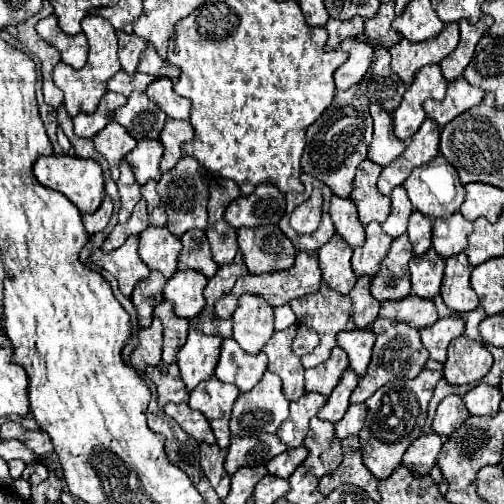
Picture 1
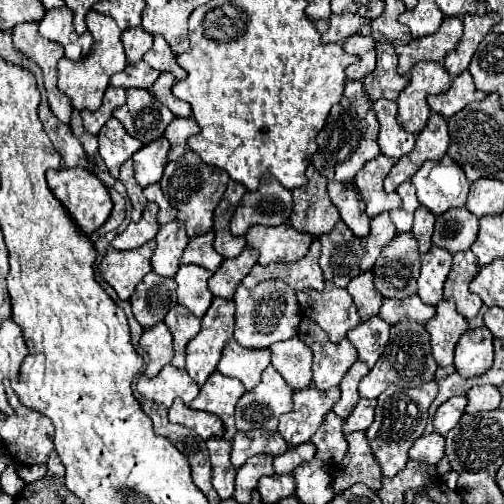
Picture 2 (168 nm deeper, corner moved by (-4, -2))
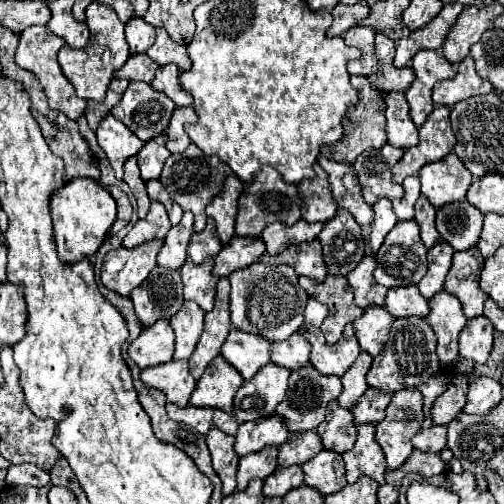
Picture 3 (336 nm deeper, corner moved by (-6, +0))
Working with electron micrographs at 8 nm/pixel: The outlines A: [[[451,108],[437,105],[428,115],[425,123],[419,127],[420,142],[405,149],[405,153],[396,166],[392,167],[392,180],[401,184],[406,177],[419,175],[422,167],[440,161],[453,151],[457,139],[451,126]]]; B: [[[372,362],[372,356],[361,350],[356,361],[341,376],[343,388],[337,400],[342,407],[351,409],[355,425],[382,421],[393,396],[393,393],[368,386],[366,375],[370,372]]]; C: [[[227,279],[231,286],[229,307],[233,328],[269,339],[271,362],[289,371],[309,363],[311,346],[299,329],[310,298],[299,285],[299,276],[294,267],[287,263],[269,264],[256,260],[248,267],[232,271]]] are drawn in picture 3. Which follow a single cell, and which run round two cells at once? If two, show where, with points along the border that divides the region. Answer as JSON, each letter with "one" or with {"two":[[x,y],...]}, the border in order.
{"A":"one","B":{"two":[[369,387],[353,404],[351,410]]},"C":{"two":[[298,331],[295,330],[285,339],[273,340],[271,342]]}}

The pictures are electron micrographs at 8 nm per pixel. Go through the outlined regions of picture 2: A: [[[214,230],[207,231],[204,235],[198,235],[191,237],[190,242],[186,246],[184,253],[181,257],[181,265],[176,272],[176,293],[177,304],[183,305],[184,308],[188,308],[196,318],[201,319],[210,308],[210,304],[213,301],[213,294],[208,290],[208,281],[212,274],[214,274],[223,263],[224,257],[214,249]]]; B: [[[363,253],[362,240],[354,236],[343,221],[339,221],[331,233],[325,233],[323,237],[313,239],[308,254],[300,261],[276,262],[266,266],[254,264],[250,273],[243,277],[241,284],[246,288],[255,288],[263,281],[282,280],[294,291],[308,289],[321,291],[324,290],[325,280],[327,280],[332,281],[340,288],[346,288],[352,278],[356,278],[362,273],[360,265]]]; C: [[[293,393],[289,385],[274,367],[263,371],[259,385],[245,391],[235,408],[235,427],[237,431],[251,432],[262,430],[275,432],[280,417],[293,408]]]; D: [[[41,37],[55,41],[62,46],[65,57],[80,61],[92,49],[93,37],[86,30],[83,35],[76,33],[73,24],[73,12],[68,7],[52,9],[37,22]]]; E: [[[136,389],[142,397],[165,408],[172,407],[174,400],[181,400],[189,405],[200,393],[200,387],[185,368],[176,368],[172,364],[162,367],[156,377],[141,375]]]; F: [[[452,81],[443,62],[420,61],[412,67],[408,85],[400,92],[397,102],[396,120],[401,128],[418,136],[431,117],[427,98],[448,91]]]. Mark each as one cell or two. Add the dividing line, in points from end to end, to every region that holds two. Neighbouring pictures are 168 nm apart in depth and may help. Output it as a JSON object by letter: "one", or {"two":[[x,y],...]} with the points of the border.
{"A":{"two":[[181,264],[199,264],[213,273]]},"B":{"two":[[319,239],[320,253],[317,263],[322,271],[324,280]]},"C":"one","D":"one","E":"one","F":"one"}

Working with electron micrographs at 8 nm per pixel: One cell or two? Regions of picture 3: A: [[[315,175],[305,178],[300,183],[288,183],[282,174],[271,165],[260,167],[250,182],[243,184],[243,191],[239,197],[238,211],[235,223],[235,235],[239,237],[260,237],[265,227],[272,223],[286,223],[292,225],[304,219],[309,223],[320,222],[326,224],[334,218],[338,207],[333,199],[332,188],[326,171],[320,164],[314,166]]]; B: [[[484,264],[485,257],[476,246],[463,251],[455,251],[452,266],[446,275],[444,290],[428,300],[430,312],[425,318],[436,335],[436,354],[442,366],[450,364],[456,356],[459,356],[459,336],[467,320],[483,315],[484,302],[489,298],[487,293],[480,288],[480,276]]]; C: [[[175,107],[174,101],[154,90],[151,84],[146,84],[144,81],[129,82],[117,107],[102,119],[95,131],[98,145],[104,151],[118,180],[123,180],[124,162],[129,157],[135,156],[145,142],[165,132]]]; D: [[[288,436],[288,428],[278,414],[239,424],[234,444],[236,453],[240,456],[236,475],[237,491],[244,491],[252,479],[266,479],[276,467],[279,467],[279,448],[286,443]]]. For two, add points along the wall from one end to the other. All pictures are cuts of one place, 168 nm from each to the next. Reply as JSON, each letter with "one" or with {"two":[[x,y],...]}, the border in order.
{"A":{"two":[[297,184],[300,201],[301,218]]},"B":{"two":[[444,290],[450,292],[458,299],[462,312],[467,319]]},"C":{"two":[[111,114],[121,120],[144,142]]},"D":{"two":[[278,448],[273,445],[267,445],[255,452],[240,456]]}}

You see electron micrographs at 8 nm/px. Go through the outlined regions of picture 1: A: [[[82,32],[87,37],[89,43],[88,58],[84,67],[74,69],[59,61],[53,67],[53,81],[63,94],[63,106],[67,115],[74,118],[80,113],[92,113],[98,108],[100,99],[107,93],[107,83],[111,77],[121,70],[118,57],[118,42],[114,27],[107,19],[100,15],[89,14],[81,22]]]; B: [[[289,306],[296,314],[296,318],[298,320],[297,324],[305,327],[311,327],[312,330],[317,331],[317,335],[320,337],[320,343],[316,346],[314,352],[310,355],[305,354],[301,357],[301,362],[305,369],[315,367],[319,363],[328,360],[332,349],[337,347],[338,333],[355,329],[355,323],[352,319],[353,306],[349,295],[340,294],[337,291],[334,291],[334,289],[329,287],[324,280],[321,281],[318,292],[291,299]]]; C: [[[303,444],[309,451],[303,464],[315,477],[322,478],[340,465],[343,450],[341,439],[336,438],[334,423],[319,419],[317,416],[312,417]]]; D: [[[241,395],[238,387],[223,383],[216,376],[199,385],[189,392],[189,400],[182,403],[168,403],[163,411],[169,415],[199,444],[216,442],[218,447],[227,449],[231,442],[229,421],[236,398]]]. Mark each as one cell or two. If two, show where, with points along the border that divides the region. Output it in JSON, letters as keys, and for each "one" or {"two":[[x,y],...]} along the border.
{"A":"one","B":"one","C":"one","D":{"two":[[187,402],[190,407],[199,410],[204,415],[215,441]]}}

